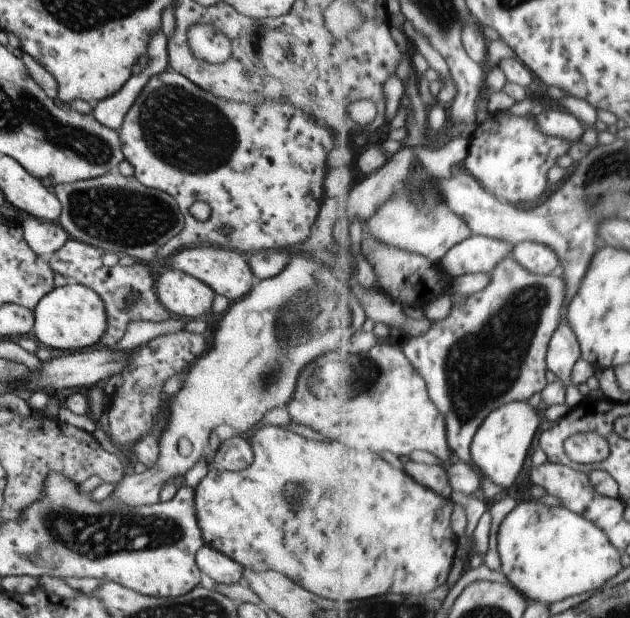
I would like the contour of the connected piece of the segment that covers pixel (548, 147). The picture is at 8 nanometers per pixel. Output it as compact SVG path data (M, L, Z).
M510 109L504 112L506 114L496 114L496 118L488 120L486 124L480 123L470 138L472 148L463 167L506 203L536 200L540 190L548 188L548 172L568 155L574 142L548 136L532 115L512 118L508 116Z

